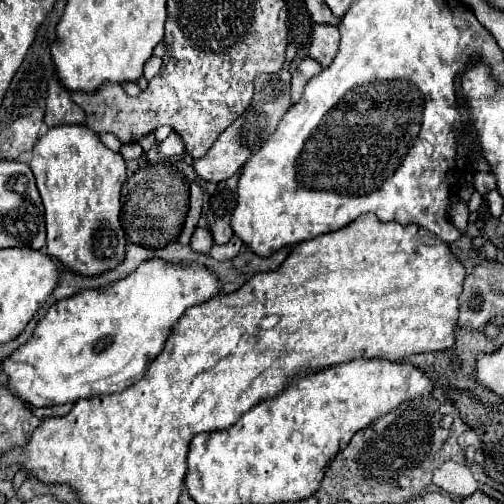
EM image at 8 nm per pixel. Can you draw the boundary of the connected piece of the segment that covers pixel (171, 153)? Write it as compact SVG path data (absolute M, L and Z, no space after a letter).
M171 133L165 141L161 141L161 143L157 145L157 153L159 153L163 159L183 155L183 153L185 153L185 147L183 147L181 137L177 137L177 133Z

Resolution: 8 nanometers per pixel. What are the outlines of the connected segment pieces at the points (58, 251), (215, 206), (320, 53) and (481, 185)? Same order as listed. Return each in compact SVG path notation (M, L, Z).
M61 125L49 129L33 147L33 161L29 163L37 181L37 189L41 193L47 217L47 245L45 253L57 261L61 261L69 271L85 277L95 277L115 269L127 249L125 231L119 221L121 211L121 187L127 179L127 165L121 153L105 147L97 133L93 133L85 125Z
M239 173L227 181L217 183L217 191L211 195L207 223L217 245L225 245L233 237L233 229L229 225L233 209L237 205L237 179Z
M315 25L313 39L309 47L309 57L319 61L323 67L329 67L339 47L339 29L333 25Z
M477 173L475 175L475 189L481 195L487 195L489 191L493 191L497 187L497 179L493 177L493 173Z

